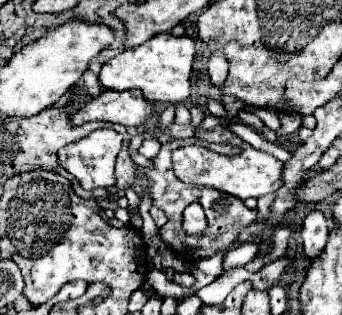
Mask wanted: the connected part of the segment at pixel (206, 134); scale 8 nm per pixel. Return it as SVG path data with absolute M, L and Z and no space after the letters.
M215 126L213 130L199 130L197 138L209 140L209 142L229 142L241 146L241 154L237 156L221 156L217 152L211 152L209 148L203 148L199 144L187 144L177 150L173 150L173 170L179 180L193 184L193 186L207 186L207 188L217 188L221 192L229 192L241 200L251 198L261 198L265 194L277 192L281 188L281 168L283 162L273 158L271 154L257 152L251 144L243 142L239 136L235 136L231 130L225 126Z

